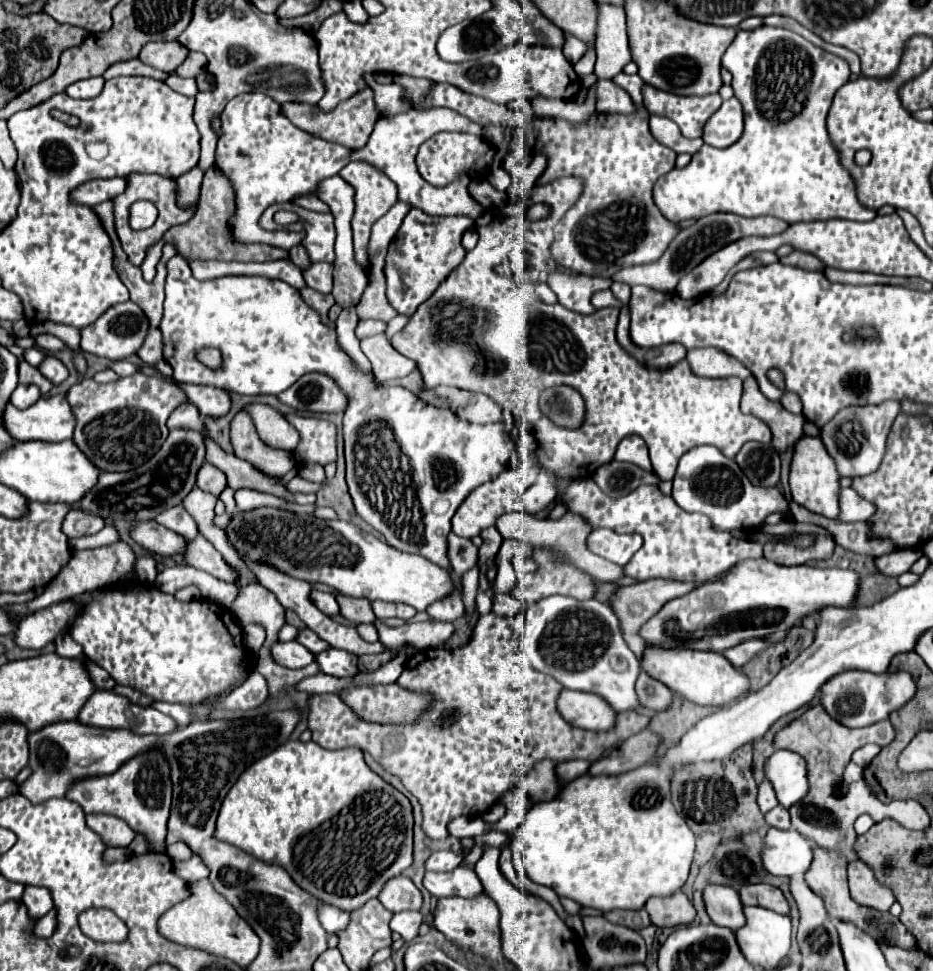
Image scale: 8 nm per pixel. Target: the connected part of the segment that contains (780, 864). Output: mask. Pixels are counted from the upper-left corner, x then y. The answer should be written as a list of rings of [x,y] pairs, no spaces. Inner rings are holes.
[[[768,829],[762,849],[762,863],[772,875],[804,875],[810,869],[812,855],[812,841],[802,837],[796,829]]]

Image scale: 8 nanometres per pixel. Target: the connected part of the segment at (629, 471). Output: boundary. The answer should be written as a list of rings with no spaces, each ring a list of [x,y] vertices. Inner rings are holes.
[[[618,461],[600,465],[594,471],[592,479],[612,499],[624,497],[624,495],[632,493],[634,489],[638,489],[640,485],[658,485],[660,483],[656,473],[646,471],[634,463],[618,463]]]

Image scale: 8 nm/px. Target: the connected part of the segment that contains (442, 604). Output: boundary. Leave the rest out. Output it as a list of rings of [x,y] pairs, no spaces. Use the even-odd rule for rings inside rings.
[[[452,595],[446,597],[438,603],[432,603],[426,613],[434,619],[434,621],[444,621],[444,623],[462,623],[464,617],[464,605],[462,605],[462,597]]]

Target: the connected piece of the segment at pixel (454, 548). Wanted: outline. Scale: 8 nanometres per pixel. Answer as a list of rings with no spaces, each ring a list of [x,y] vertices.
[[[450,533],[448,559],[450,559],[450,567],[454,569],[454,573],[458,577],[462,577],[478,561],[478,547],[470,539],[464,539],[464,537],[458,537],[456,533]]]

